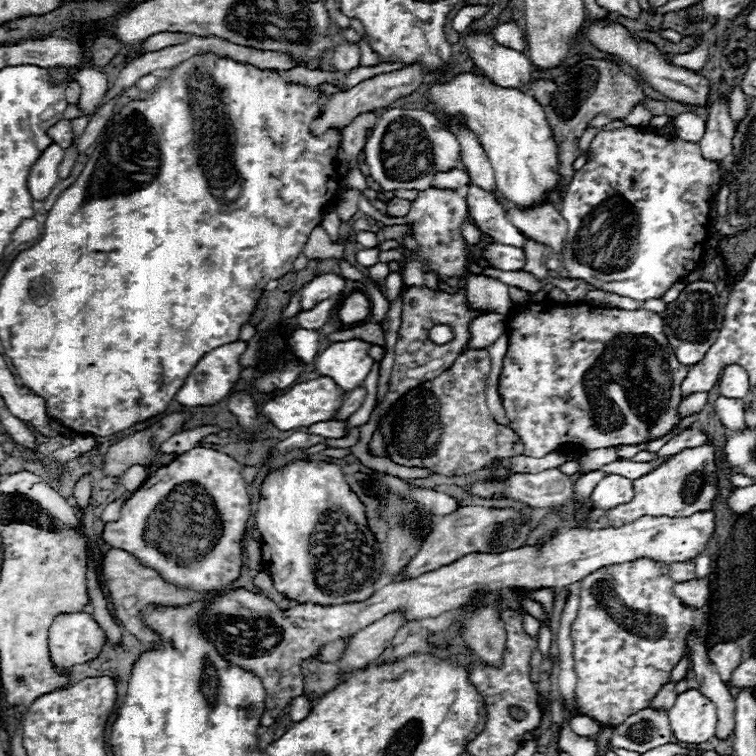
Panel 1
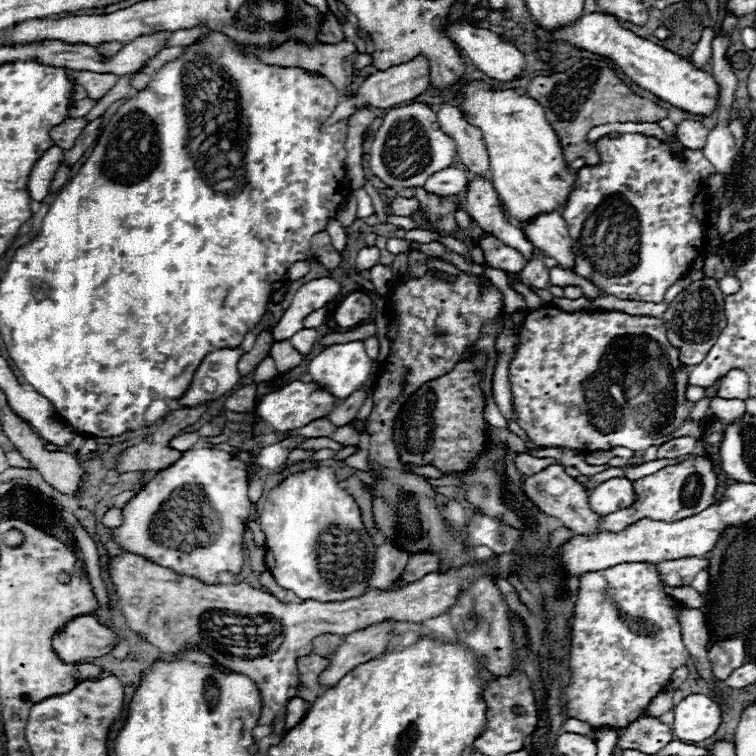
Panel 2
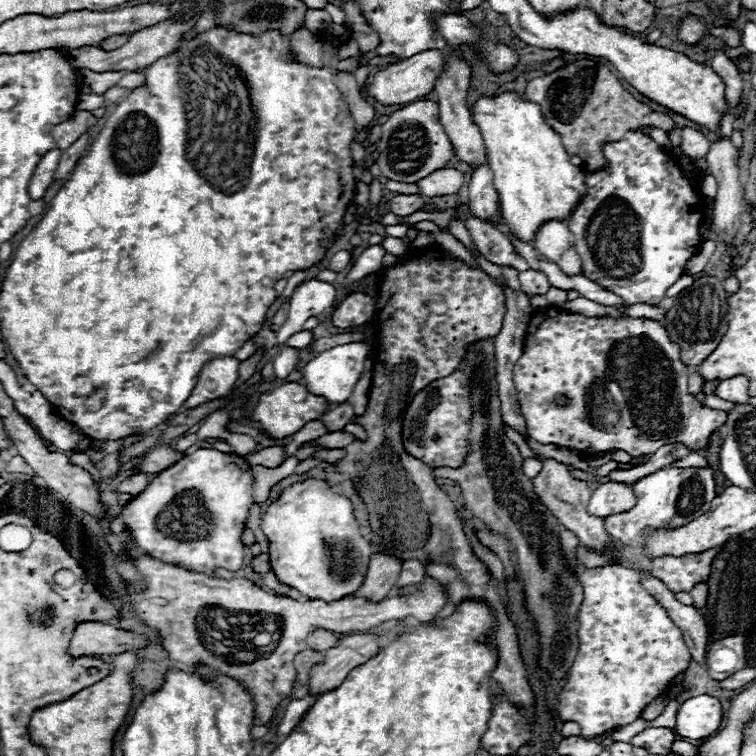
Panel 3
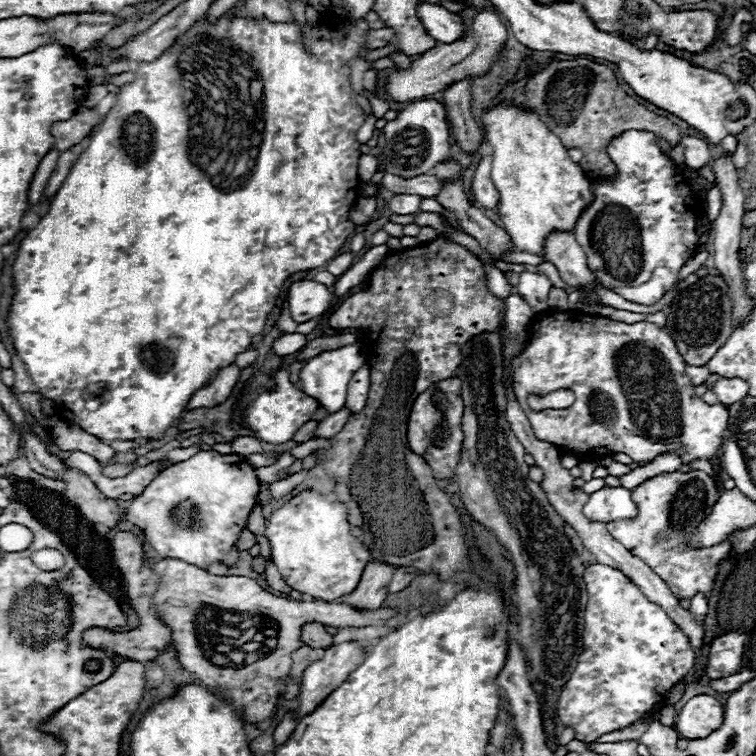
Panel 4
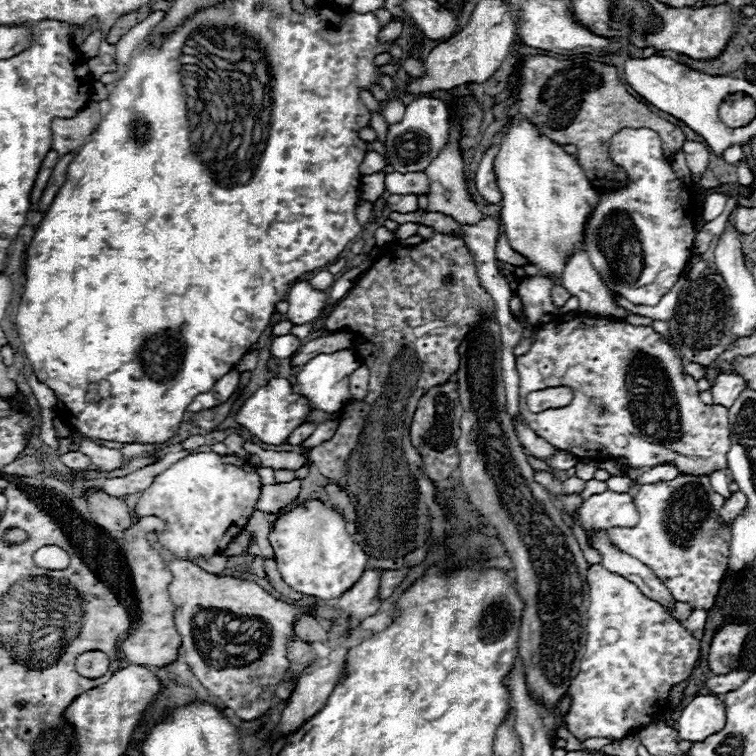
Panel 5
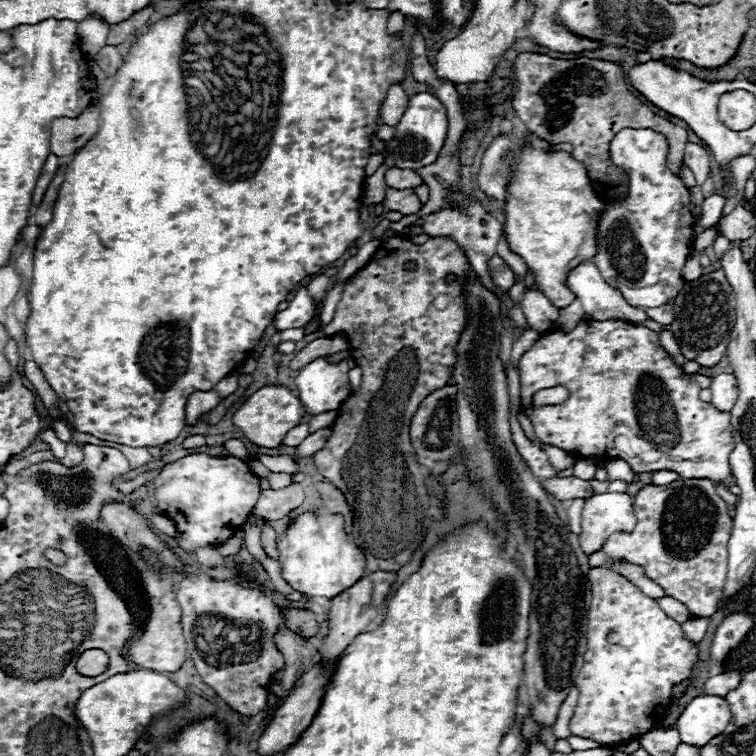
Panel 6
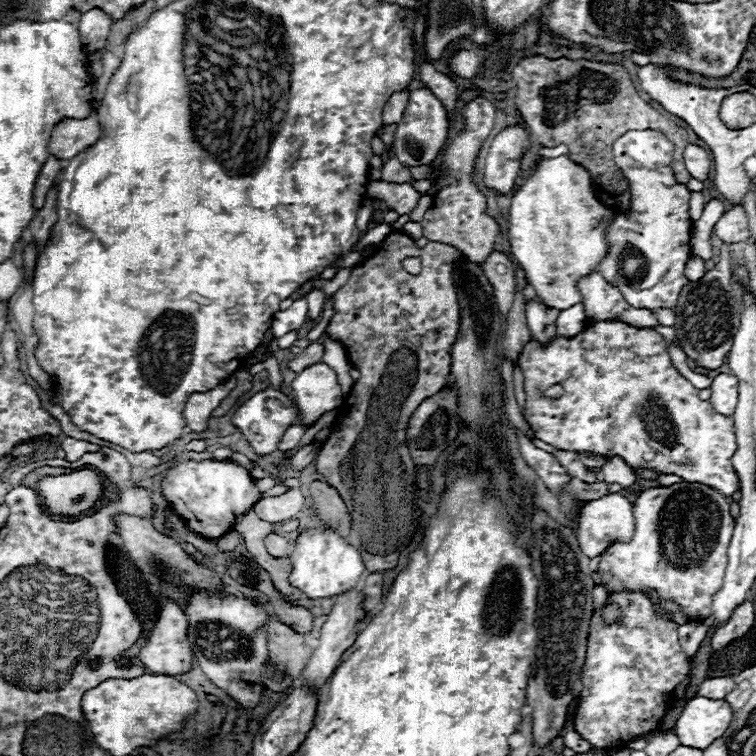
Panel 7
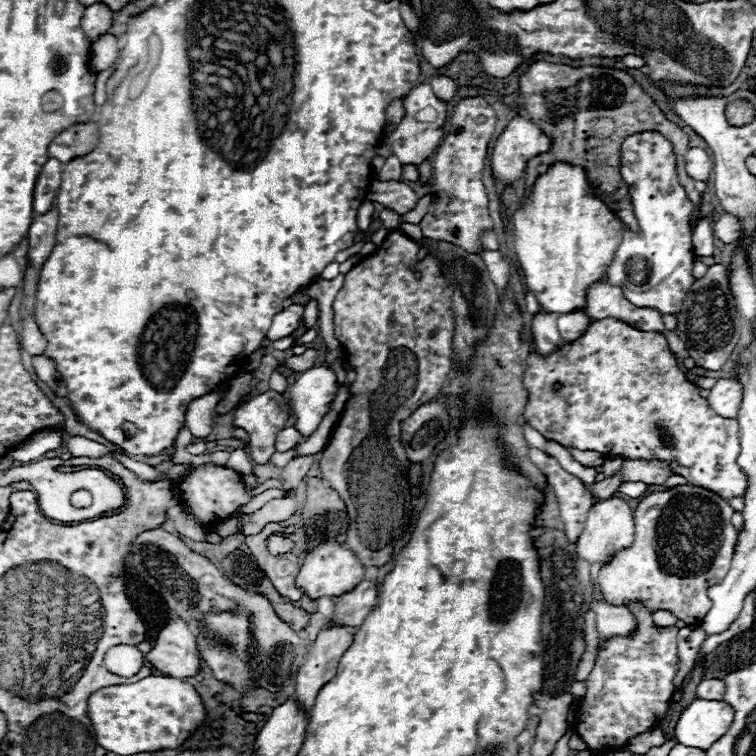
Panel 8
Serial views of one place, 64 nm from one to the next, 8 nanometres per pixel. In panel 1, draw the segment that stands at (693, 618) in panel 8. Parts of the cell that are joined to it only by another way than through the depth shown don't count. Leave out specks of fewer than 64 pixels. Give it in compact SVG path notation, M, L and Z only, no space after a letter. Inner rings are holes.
M710 442L694 448L684 448L674 454L668 462L650 470L648 474L634 480L634 498L626 504L610 510L612 526L628 524L640 516L690 516L696 512L708 512L716 498L716 450ZM674 562L670 564L670 576L674 582L684 582L694 578L694 562Z

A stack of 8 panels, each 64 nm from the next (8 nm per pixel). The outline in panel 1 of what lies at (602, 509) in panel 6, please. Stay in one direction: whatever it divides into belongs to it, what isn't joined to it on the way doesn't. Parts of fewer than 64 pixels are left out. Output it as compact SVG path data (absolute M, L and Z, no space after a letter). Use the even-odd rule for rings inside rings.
M608 474L604 476L594 492L590 494L590 502L596 508L614 508L618 504L624 504L626 500L632 500L634 490L632 490L632 480L624 478L620 474Z

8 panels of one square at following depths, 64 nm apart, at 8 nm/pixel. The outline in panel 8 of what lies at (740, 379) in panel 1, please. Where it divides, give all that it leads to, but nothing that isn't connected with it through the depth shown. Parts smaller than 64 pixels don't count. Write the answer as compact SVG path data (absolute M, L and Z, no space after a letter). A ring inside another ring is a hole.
M718 378L706 400L716 414L724 418L736 418L742 402L742 386L734 378Z

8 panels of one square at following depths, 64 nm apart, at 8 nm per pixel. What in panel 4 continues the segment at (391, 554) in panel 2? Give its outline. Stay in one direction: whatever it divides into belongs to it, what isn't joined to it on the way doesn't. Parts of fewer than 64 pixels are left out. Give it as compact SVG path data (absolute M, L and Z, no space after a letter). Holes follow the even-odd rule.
M372 560L366 566L366 572L362 574L358 588L352 594L344 596L342 602L354 604L358 608L380 608L388 596L388 584L394 572L396 572L396 566Z

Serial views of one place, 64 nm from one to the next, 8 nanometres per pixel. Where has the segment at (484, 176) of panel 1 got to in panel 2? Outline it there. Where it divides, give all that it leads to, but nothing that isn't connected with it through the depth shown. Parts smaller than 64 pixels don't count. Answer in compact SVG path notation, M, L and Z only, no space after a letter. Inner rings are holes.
M444 102L438 110L438 124L456 140L458 162L466 166L466 172L470 176L486 176L490 172L490 164L480 130L468 124L464 114L448 102Z

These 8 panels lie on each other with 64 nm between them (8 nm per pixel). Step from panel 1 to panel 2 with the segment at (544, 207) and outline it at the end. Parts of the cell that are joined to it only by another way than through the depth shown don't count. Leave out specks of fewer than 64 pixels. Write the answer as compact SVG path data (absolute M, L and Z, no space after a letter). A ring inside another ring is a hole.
M544 212L534 216L530 222L524 224L526 238L546 252L546 256L554 258L560 266L572 268L574 266L574 254L570 250L570 234L566 220L560 216L560 212Z

